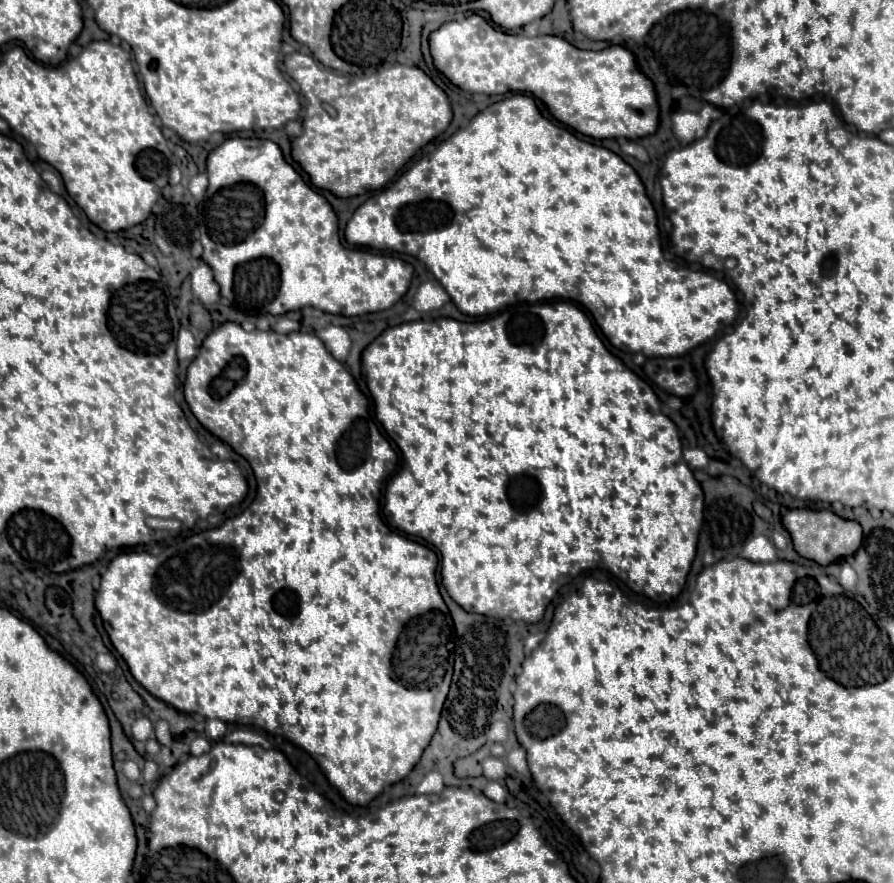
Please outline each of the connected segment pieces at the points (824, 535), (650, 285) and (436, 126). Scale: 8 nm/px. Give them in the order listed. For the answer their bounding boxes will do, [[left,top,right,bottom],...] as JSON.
[[782,509,862,565],[344,93,738,357],[284,53,452,197]]

